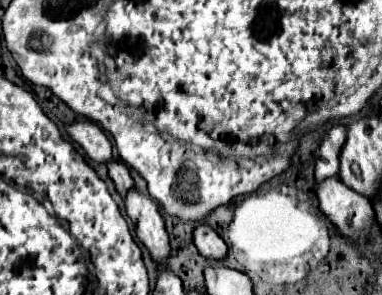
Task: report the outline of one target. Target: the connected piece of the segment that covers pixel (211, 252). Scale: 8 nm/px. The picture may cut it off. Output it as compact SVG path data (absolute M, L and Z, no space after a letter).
M199 223L193 231L193 241L199 249L201 255L205 255L207 259L223 259L227 253L227 245L225 241L217 235L217 231L213 227L209 227L207 223Z

